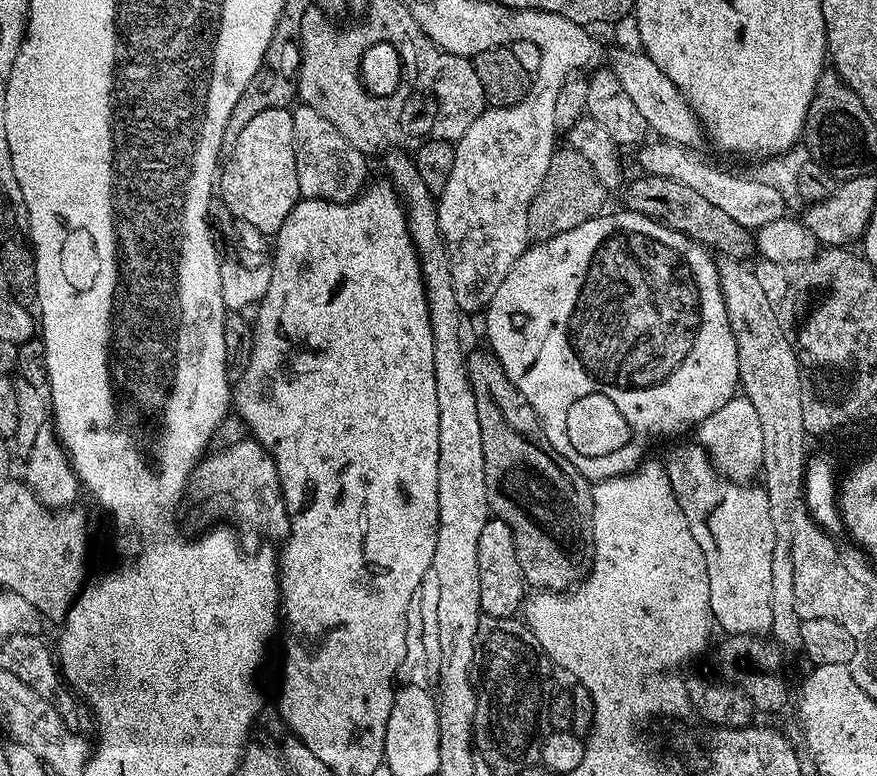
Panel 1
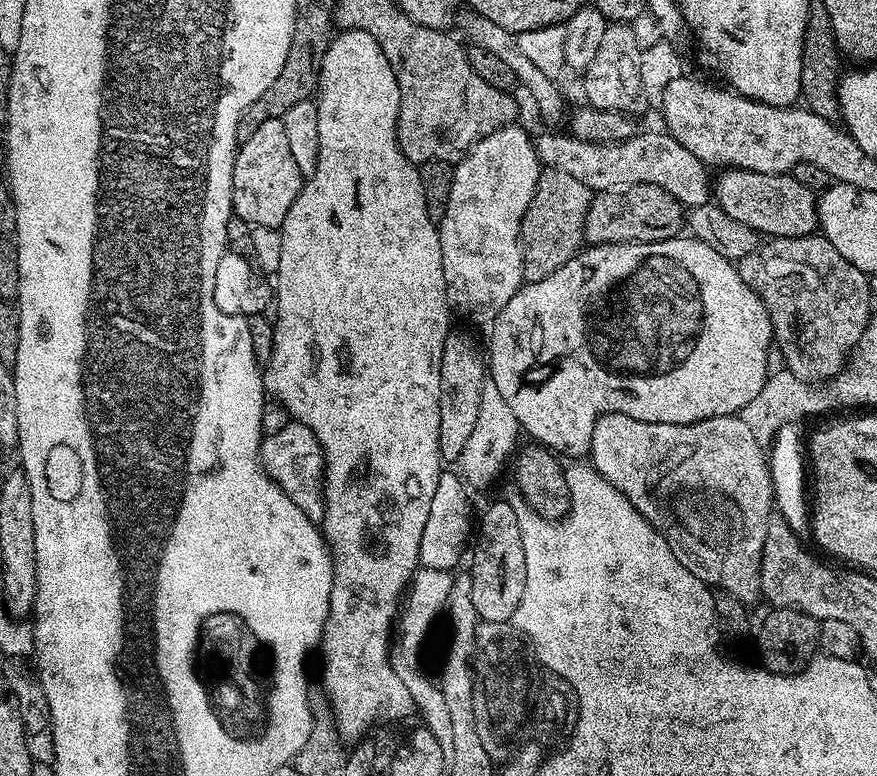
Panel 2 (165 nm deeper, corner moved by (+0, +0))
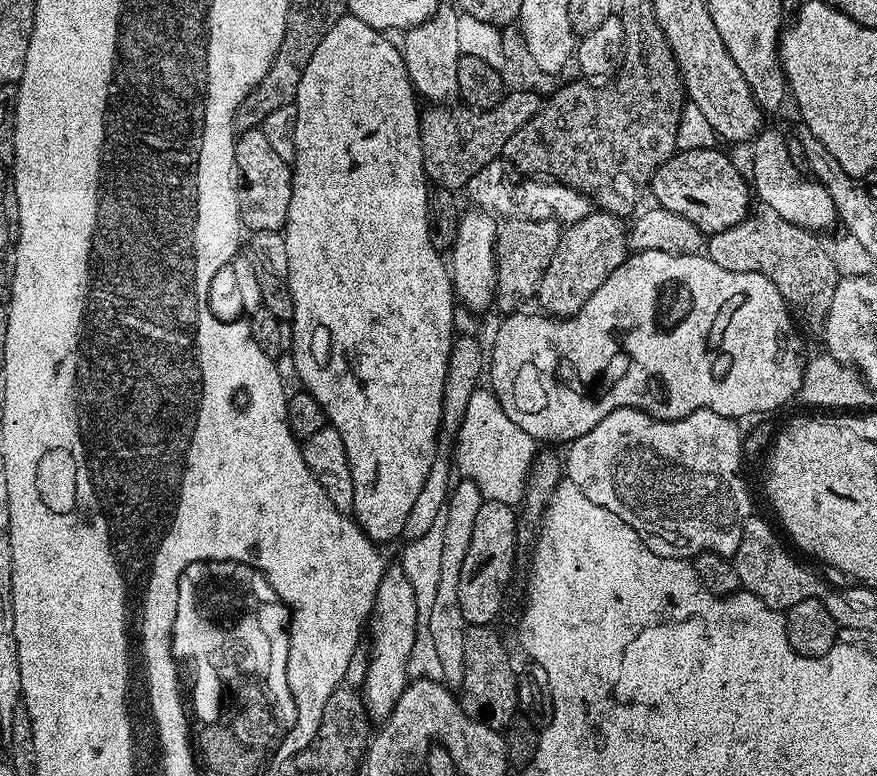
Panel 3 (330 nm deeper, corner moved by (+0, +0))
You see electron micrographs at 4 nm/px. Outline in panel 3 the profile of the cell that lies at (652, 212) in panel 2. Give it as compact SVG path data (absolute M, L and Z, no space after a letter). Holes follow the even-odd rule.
M594 210L586 218L567 225L558 238L558 250L554 250L554 258L550 258L550 266L546 266L546 274L542 274L542 282L536 288L534 300L540 303L539 311L553 318L580 312L590 300L590 294L622 266L625 258L626 224L621 217Z

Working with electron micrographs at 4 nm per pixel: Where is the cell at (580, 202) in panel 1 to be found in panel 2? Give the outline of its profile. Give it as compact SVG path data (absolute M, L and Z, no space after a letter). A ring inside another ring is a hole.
M545 167L541 171L534 198L530 198L530 206L526 206L520 227L522 266L527 283L542 282L542 278L554 274L558 266L570 262L570 258L581 251L585 243L586 214L590 210L593 195L586 182L578 182L578 178L566 174L566 170Z

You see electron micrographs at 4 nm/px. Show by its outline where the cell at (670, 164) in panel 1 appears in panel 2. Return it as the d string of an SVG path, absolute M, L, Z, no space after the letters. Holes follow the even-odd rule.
M637 131L630 138L621 140L614 144L594 144L589 140L579 140L576 136L565 134L559 136L556 132L535 133L534 143L536 153L540 159L541 165L558 170L566 170L566 174L578 178L578 182L586 182L586 186L591 188L593 193L611 192L613 190L623 190L634 184L653 184L662 186L678 203L682 204L685 209L691 210L709 203L710 200L710 176L708 180L709 169L682 146L675 138L668 135L667 131L660 132L640 132Z

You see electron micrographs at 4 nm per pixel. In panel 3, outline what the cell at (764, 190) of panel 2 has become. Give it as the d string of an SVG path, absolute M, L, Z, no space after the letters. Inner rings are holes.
M688 148L685 152L673 152L672 157L662 162L662 166L658 166L652 175L651 192L656 199L653 201L659 207L673 211L674 214L682 214L682 218L694 222L694 226L698 226L705 234L738 226L738 222L750 215L754 204L754 192L745 173L743 176L739 166L716 148Z

